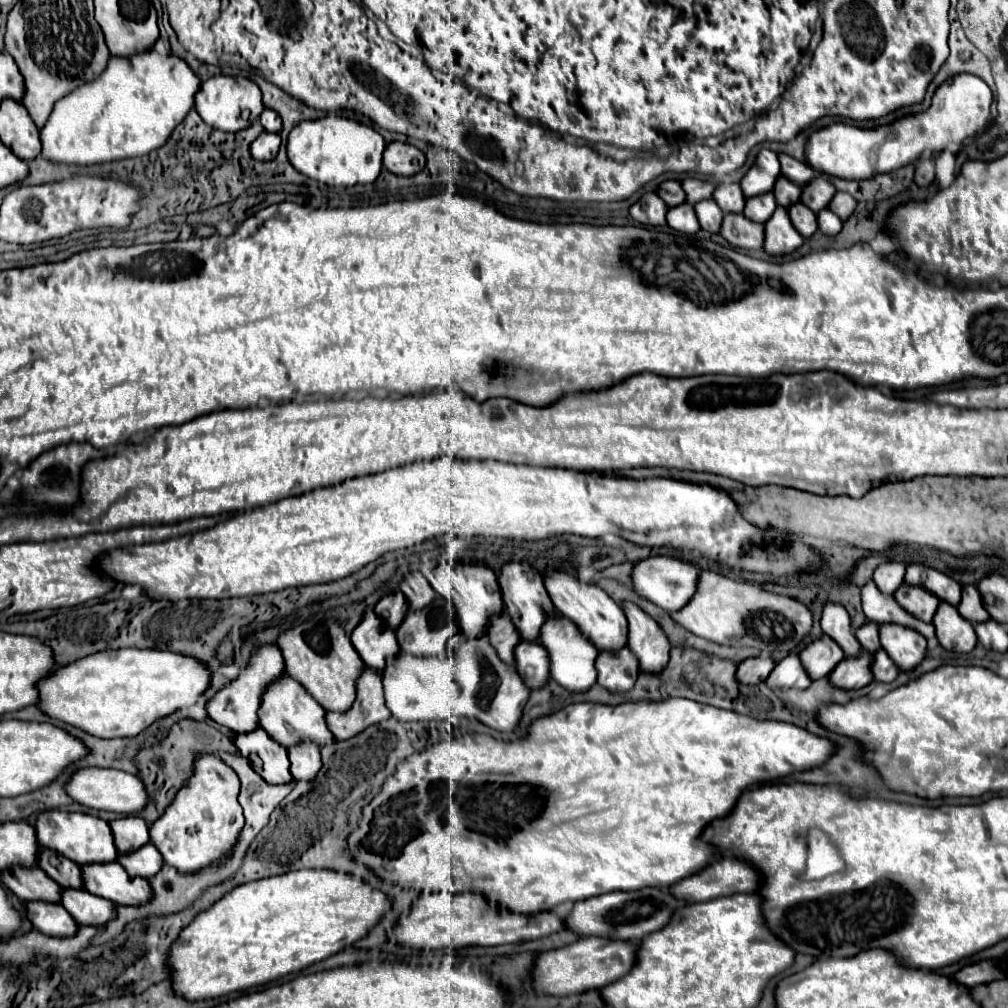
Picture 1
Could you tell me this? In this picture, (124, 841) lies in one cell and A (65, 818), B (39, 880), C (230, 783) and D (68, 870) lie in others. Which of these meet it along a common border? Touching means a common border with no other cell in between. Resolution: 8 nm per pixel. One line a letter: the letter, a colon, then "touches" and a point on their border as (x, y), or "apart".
A: touches (113, 837)
B: apart
C: touches (149, 834)
D: apart

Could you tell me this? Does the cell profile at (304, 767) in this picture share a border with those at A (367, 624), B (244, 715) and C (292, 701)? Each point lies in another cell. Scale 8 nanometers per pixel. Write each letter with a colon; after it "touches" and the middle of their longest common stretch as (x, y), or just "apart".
A: apart
B: apart
C: touches (304, 743)

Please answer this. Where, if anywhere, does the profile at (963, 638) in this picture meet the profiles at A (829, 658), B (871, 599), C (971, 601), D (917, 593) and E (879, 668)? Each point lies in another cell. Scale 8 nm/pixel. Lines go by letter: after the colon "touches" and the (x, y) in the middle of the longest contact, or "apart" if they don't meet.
A: apart
B: touches (934, 628)
C: touches (963, 616)
D: touches (935, 612)
E: apart

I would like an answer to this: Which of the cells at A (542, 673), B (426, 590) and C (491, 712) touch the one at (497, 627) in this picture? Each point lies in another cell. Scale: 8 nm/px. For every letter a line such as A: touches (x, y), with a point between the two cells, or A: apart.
A: touches (514, 653)
B: apart
C: touches (497, 654)

